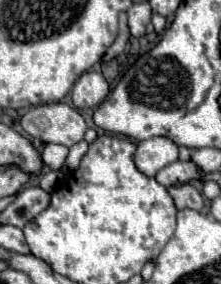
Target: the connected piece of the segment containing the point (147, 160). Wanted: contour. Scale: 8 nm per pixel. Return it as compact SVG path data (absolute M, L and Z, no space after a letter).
M149 138L137 144L133 162L145 176L155 176L161 168L179 158L179 146L173 146L169 138Z

